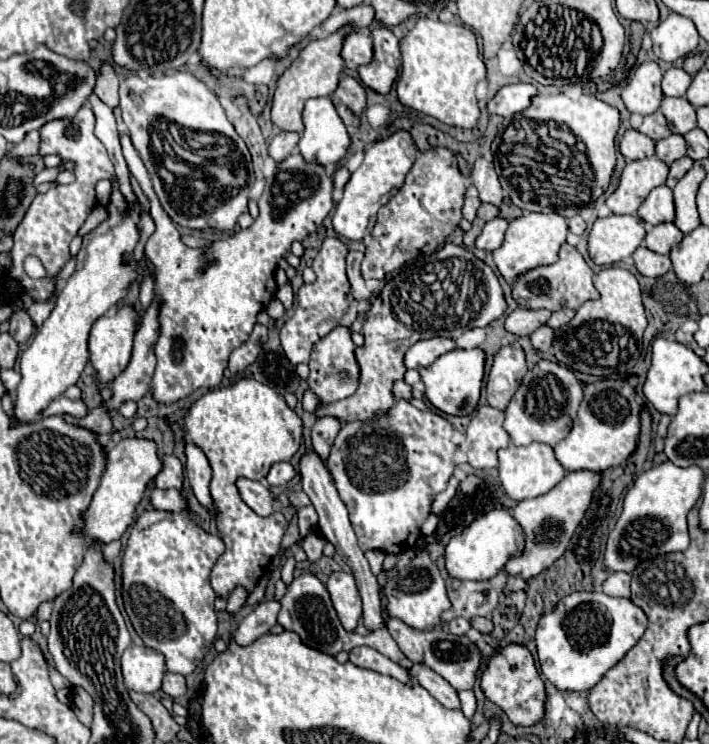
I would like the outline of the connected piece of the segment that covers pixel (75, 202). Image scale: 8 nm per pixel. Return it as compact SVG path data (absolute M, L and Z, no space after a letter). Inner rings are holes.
M85 103L77 115L71 121L51 121L41 129L41 149L39 154L59 155L61 163L75 163L73 175L75 181L69 185L57 185L49 189L43 195L35 195L33 203L29 205L23 221L13 231L13 249L11 249L11 269L7 277L19 285L19 293L31 297L33 301L49 301L55 295L57 281L55 277L69 261L69 243L93 211L97 199L95 199L95 185L99 179L113 179L113 163L109 155L105 153L105 147L101 141L93 135L95 117L89 109L89 103ZM27 255L35 255L41 259L47 277L45 279L31 279L25 269L23 261Z

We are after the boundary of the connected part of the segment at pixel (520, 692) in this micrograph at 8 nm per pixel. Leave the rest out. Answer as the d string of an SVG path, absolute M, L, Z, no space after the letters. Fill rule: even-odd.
M513 643L507 645L503 651L495 651L487 663L485 673L481 675L481 687L485 691L485 697L497 703L513 723L529 727L543 719L545 687L527 647Z

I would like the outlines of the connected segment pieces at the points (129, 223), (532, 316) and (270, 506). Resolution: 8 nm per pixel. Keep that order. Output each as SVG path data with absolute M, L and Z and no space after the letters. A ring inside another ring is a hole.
M113 183L113 195L107 207L109 217L97 229L93 229L89 235L83 237L83 247L77 255L75 273L69 277L67 285L57 293L51 315L47 317L47 321L37 331L31 345L23 351L19 359L21 383L15 393L15 405L11 417L13 425L35 423L37 419L41 419L41 413L53 399L57 399L71 385L77 383L89 361L87 337L91 325L99 317L103 317L113 305L119 303L131 281L137 277L133 247L139 241L139 231L135 225L139 221L141 205L137 203L127 217L125 217L125 205L127 203L123 201L119 189ZM123 257L127 257L129 263L123 263Z
M517 307L513 313L505 319L505 329L513 335L531 335L537 327L545 325L551 317L551 311L547 309L523 309Z
M239 477L235 485L237 485L237 489L239 489L241 499L243 499L257 515L269 515L269 513L273 513L273 509L275 509L275 499L271 497L269 489L267 489L263 483L251 481L251 479L245 479L245 477Z

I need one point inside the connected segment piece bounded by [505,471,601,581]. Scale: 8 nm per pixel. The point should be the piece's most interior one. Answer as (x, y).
(548, 522)

